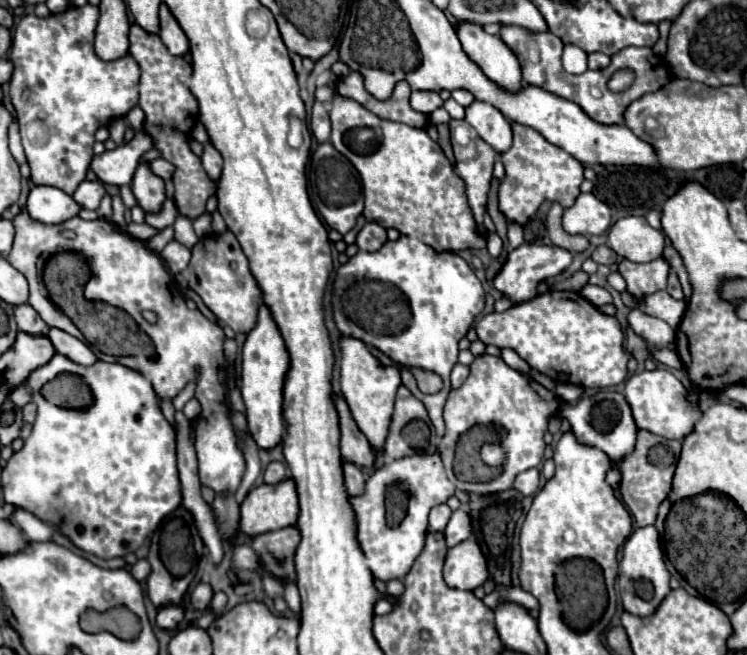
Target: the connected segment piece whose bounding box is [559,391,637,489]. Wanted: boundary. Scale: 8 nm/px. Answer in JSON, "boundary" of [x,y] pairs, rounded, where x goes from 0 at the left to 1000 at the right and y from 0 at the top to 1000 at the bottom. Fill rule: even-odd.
{"boundary":[[[802,597],[794,606],[780,606],[770,618],[751,615],[748,634],[762,643],[764,661],[770,664],[770,670],[778,679],[791,679],[791,682],[813,692],[815,704],[821,707],[821,713],[813,719],[813,737],[821,747],[826,747],[829,744],[829,713],[826,710],[829,710],[829,704],[834,704],[834,698],[847,692],[850,664],[853,664],[853,649],[847,643],[847,634],[845,634],[845,624],[842,624],[837,606],[823,597]]]}

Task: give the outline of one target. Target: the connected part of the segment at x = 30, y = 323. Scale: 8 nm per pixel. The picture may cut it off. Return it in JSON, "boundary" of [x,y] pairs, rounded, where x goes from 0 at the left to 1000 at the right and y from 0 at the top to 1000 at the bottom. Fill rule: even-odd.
{"boundary":[[[25,466],[20,472],[20,490],[31,508],[41,508],[44,515],[60,515],[66,496],[41,472],[41,466]]]}

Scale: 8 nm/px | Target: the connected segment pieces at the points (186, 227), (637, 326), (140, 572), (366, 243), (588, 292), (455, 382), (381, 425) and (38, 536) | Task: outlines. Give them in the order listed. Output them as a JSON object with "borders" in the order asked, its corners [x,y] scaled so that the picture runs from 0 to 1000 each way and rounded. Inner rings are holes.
{"borders":[[[[240,328],[240,331],[234,334],[232,350],[234,350],[234,365],[237,365],[240,371],[245,371],[248,377],[253,377],[253,380],[266,368],[264,359],[261,359],[261,353],[258,353],[258,337],[250,334],[250,331],[245,331],[245,328]]],[[[847,472],[839,484],[842,499],[863,518],[866,527],[874,530],[893,530],[901,518],[904,518],[904,502],[898,502],[890,490],[871,484],[866,478],[861,478],[858,472]]],[[[186,853],[186,856],[175,866],[175,878],[178,878],[183,887],[197,884],[199,875],[202,875],[202,863],[199,863],[194,853]]],[[[491,340],[478,359],[478,377],[483,383],[507,383],[510,374],[518,368],[518,353],[507,340]]],[[[783,435],[778,444],[778,453],[783,453],[786,460],[791,460],[797,469],[810,466],[810,463],[821,463],[821,453],[813,441],[807,438],[797,438],[797,435]]],[[[612,554],[612,557],[606,560],[606,566],[604,566],[604,591],[606,591],[606,594],[617,591],[620,582],[625,579],[625,573],[628,573],[628,560]]],[[[473,515],[456,518],[456,594],[467,618],[470,637],[475,640],[483,661],[497,676],[499,689],[513,689],[513,673],[518,670],[518,655],[523,649],[523,631],[529,615],[529,600],[537,588],[531,560],[513,560],[489,530],[486,521]]],[[[20,777],[17,780],[17,795],[28,805],[28,811],[36,817],[36,823],[41,829],[52,829],[52,826],[63,826],[63,814],[71,814],[71,805],[63,808],[63,798],[58,798],[55,792],[50,792],[47,786],[41,786],[39,780],[31,777]]]]}

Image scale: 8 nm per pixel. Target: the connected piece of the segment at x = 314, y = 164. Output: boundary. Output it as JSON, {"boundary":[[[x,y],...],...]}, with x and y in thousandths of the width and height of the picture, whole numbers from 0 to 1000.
{"boundary":[[[430,218],[416,237],[416,307],[435,334],[435,340],[456,359],[462,359],[478,344],[478,334],[486,322],[486,292],[481,264],[456,234],[448,231],[443,218]]]}

